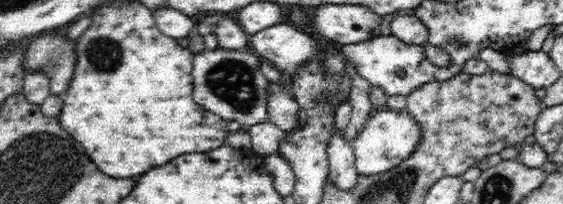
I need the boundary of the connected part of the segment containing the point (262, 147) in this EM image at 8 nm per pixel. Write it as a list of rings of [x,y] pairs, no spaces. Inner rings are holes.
[[[271,122],[256,124],[247,128],[251,138],[250,153],[255,154],[258,158],[263,158],[278,152],[278,148],[287,141],[289,132],[283,131],[280,127]]]

